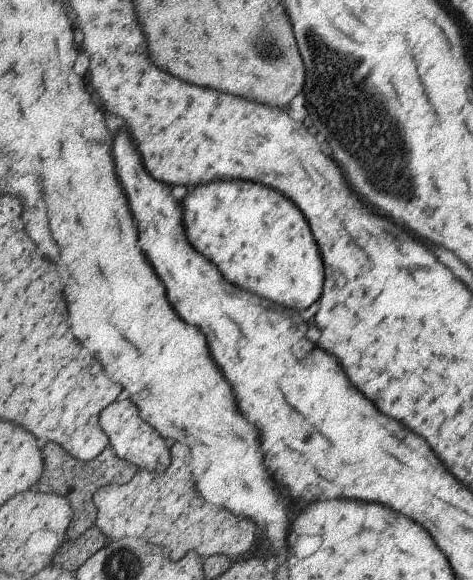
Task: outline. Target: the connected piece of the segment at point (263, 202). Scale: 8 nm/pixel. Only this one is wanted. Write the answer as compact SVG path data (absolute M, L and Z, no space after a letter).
M219 181L197 187L185 205L191 243L223 269L227 281L297 311L319 299L323 261L317 243L301 211L279 191L247 181Z

